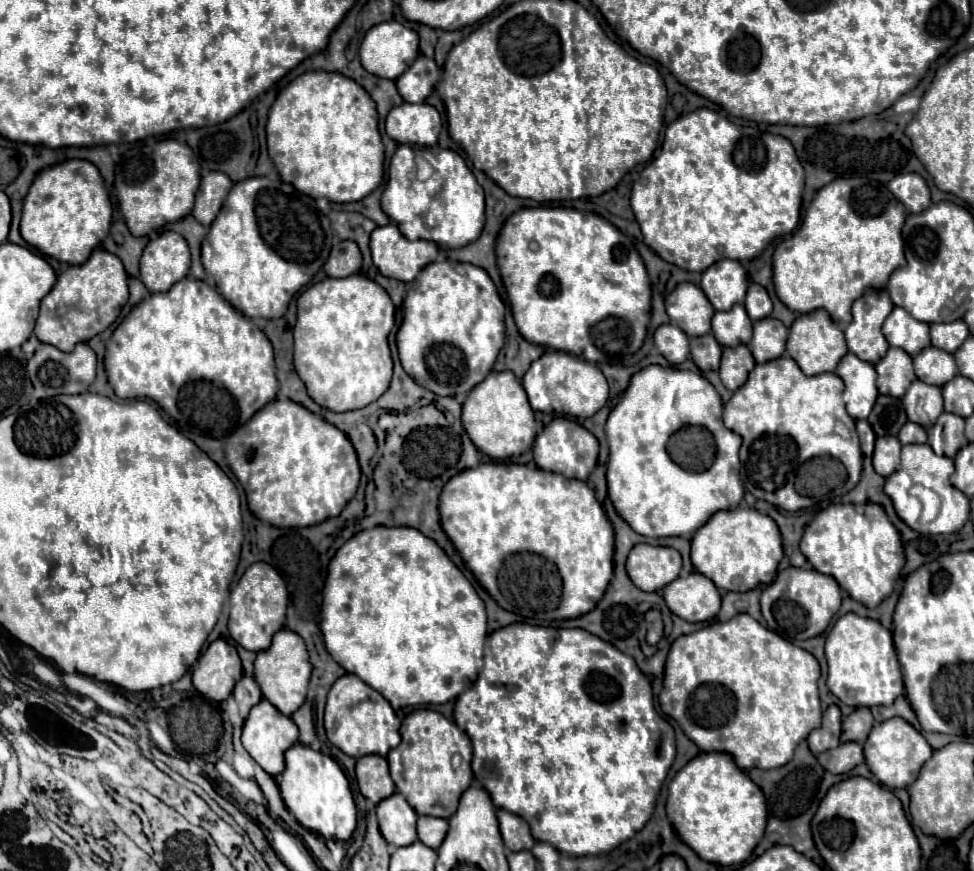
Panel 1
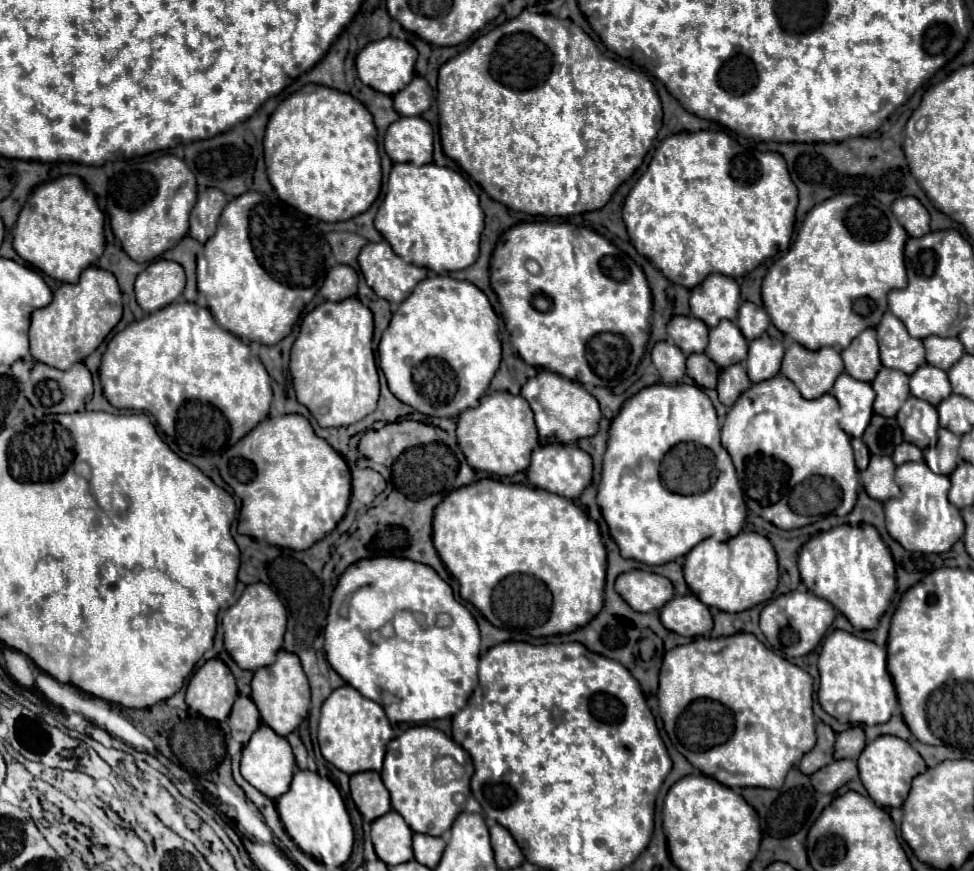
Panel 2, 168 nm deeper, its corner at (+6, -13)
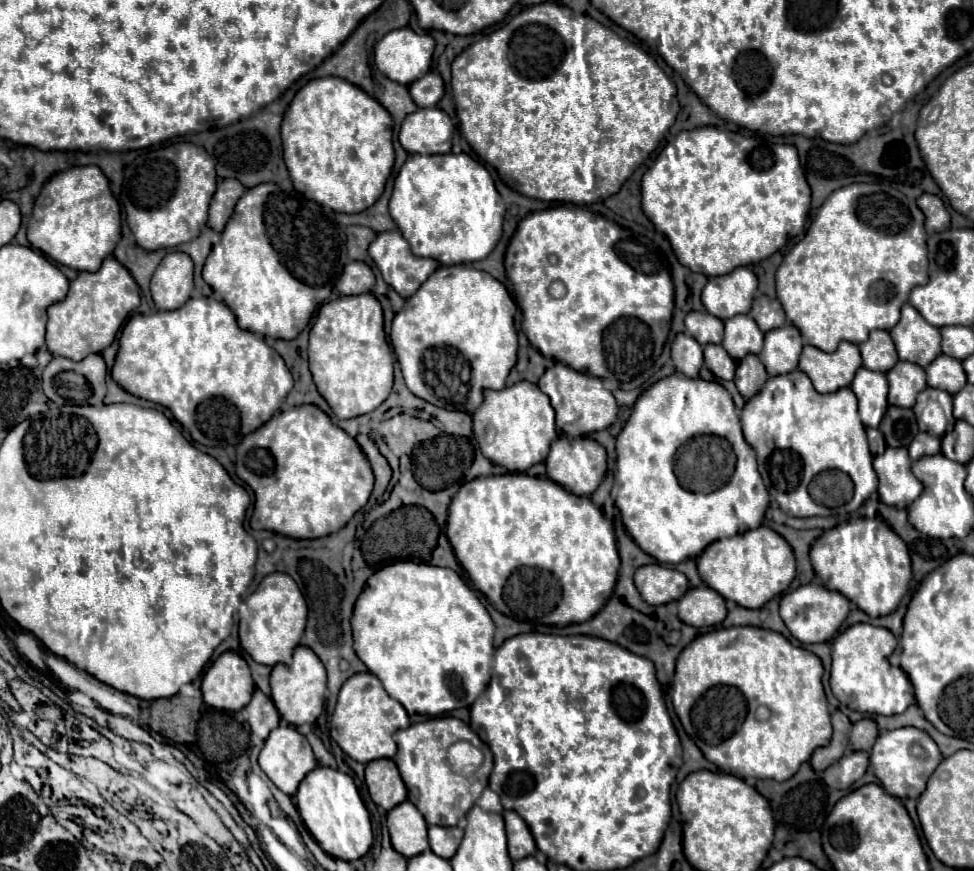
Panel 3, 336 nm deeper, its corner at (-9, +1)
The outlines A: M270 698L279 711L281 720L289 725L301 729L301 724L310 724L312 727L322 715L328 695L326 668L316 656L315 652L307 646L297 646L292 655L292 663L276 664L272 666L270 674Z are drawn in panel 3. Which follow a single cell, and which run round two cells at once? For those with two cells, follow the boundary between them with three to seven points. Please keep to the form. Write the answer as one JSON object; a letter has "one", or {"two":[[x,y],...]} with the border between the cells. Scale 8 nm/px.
{"A":"one"}

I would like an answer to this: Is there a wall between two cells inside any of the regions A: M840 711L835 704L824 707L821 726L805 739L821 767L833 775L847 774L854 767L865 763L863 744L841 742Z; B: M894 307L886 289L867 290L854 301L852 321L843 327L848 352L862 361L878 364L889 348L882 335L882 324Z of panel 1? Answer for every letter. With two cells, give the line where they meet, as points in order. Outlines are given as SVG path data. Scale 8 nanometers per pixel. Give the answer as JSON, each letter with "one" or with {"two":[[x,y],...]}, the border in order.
{"A":{"two":[[841,742],[836,747],[819,752],[816,755]]},"B":"one"}

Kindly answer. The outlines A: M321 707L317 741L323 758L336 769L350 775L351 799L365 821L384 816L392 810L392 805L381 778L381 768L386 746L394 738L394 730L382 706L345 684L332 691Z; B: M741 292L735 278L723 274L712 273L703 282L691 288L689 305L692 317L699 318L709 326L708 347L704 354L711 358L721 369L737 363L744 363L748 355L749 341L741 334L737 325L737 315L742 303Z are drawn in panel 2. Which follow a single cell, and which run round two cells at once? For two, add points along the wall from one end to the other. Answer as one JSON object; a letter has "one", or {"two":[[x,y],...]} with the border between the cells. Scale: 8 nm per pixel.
{"A":{"two":[[380,773],[367,769],[350,775]]},"B":{"two":[[735,322],[726,319],[721,320],[709,329]]}}

